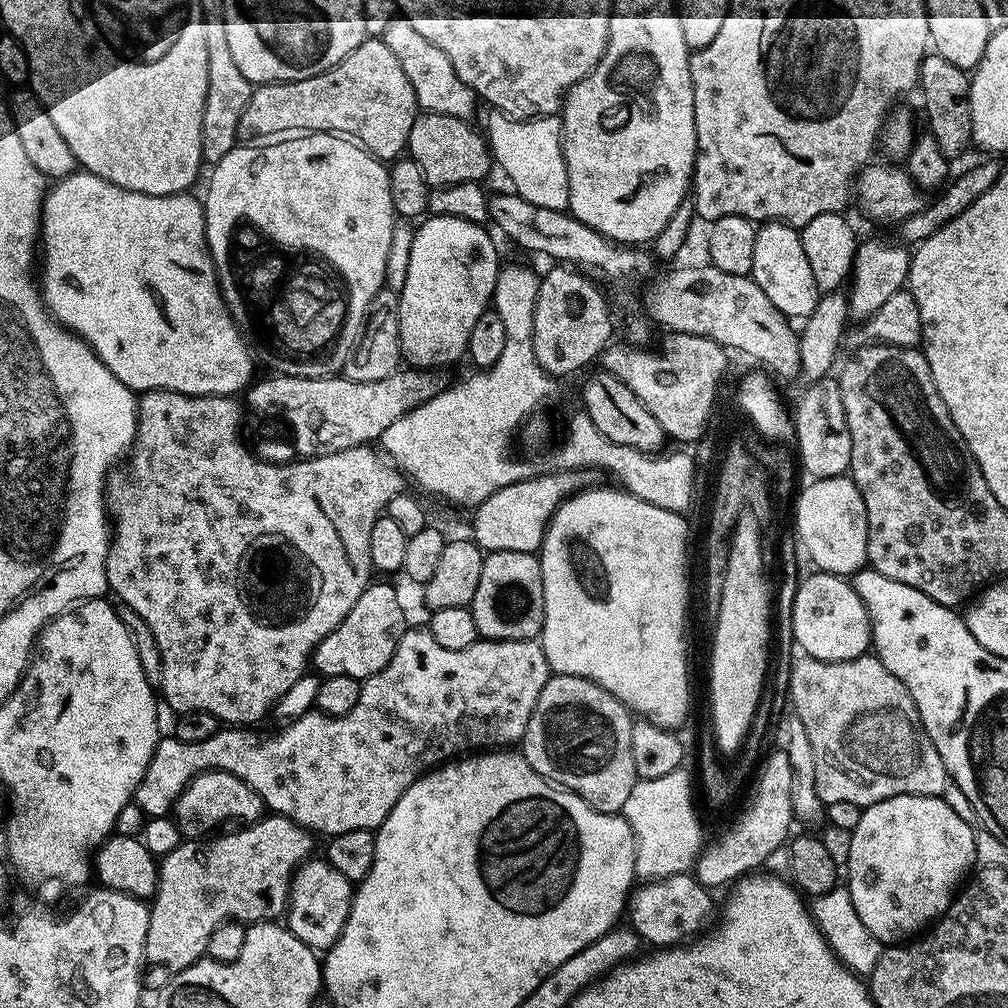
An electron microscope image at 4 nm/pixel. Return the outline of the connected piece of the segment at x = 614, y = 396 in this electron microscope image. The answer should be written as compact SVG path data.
M603 370L591 372L587 373L589 376L585 378L584 385L580 388L580 396L584 399L582 408L588 413L590 422L594 422L594 426L598 426L600 433L610 438L610 442L637 448L639 452L659 453L665 447L663 444L666 443L666 437L658 418L654 418L654 414L646 410L644 403L616 373Z

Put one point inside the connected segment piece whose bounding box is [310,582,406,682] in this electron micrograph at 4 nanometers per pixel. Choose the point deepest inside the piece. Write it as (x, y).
(365, 640)

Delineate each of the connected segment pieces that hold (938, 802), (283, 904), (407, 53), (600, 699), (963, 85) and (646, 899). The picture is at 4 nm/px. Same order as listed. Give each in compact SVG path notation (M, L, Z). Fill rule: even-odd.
M891 796L877 804L867 805L861 811L858 826L851 833L850 858L846 865L846 871L848 871L846 887L850 898L854 902L854 910L858 910L858 918L862 918L862 922L866 925L866 930L870 930L870 934L874 934L874 938L878 938L881 945L899 946L911 941L917 934L923 933L933 921L943 916L944 912L952 905L953 900L956 899L962 885L965 883L966 877L973 871L972 864L975 865L977 863L976 833L973 825L968 825L968 822L965 817L957 814L944 799L938 796Z
M275 814L265 815L254 824L237 827L237 832L228 832L200 849L182 842L174 850L163 853L158 864L160 877L156 883L156 894L151 897L148 910L148 929L144 959L148 965L142 972L145 989L159 990L172 976L177 976L186 966L205 959L210 934L218 926L239 922L245 926L260 921L279 921L288 906L288 888L292 885L292 874L313 855L313 833L301 828L290 818Z
M404 15L395 16L390 26L386 26L382 39L385 46L394 53L394 58L398 58L406 78L410 78L410 86L414 86L417 109L446 114L459 120L473 119L472 115L476 112L476 104L478 105L476 92L466 86L466 82L462 82L458 74L454 74L454 66L450 66L450 58L446 58L445 52L438 50L438 46L434 46L434 42L428 41L423 34L418 34L418 30L414 30L414 26Z
M549 675L524 731L524 761L545 780L551 780L553 784L582 797L596 812L623 813L626 798L630 798L630 790L634 790L638 779L634 770L634 754L630 750L633 719L628 707L602 686L577 676Z
M935 54L925 55L920 64L918 92L924 95L924 112L928 115L927 131L937 139L942 154L951 158L968 150L972 144L969 73L954 66L954 62L946 62L946 58Z
M688 872L674 874L664 880L641 883L628 897L626 916L632 919L632 931L647 945L650 943L656 948L675 947L689 938L699 937L713 923L712 896L709 889L696 881L695 875Z

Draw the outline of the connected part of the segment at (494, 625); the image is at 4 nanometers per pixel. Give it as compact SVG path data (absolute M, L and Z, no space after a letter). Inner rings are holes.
M489 552L472 603L477 633L486 640L534 640L544 628L544 591L540 561L533 553Z

